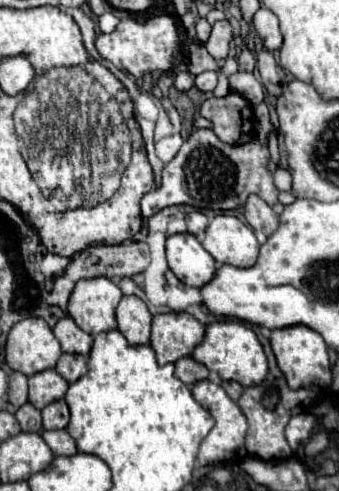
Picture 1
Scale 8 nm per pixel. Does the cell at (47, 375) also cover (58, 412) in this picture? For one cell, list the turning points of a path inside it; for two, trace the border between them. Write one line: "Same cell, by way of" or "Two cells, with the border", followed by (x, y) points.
Two cells, with the border (41, 411), (46, 406), (48, 406), (48, 404), (51, 404), (56, 400), (64, 399)

